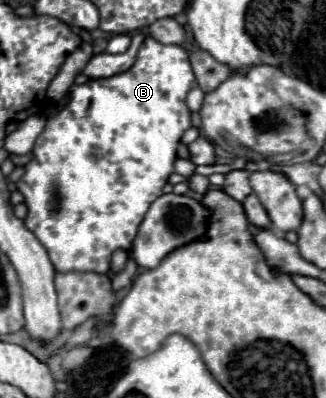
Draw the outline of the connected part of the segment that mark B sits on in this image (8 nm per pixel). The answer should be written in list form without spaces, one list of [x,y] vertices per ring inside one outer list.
[[[146,37],[128,71],[110,79],[90,79],[84,85],[74,85],[70,89],[70,103],[48,119],[16,187],[28,207],[24,225],[46,247],[58,273],[108,273],[114,251],[124,249],[130,253],[144,213],[162,195],[162,187],[174,171],[180,137],[190,127],[186,93],[194,85],[196,79],[186,49],[180,45],[162,45]]]

